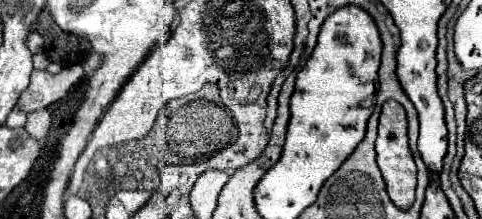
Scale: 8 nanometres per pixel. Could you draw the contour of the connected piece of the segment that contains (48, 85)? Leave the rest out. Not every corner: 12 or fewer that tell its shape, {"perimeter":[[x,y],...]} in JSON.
{"perimeter":[[80,64],[58,74],[34,70],[18,98],[24,114],[62,100],[82,78]]}

